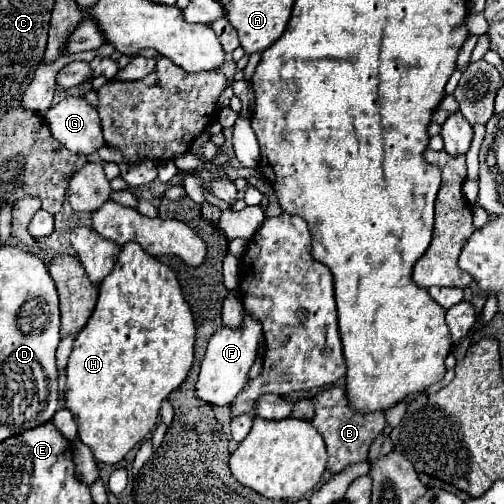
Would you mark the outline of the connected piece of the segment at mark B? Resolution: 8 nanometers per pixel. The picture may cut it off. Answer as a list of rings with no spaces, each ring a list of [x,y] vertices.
[[[329,387],[317,393],[313,399],[315,417],[311,419],[311,425],[323,435],[323,441],[327,445],[327,471],[331,475],[341,473],[343,469],[367,461],[367,453],[371,443],[383,433],[385,429],[385,417],[383,413],[357,413],[347,405],[345,389],[343,387]]]

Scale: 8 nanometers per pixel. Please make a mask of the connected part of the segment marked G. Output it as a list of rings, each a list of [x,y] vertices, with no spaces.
[[[69,97],[45,113],[53,137],[77,155],[91,155],[104,145],[99,113],[83,97]]]

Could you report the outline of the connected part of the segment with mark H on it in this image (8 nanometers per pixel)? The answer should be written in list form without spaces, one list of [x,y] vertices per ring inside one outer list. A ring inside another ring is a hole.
[[[125,243],[111,275],[105,277],[99,287],[99,301],[89,325],[85,325],[85,329],[75,337],[67,365],[67,409],[79,417],[79,437],[93,451],[97,461],[109,465],[119,463],[153,431],[161,403],[181,385],[191,369],[193,349],[195,321],[175,273],[139,247],[139,243]]]

